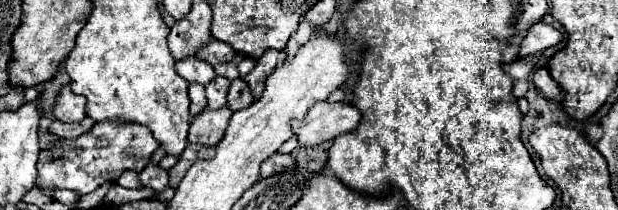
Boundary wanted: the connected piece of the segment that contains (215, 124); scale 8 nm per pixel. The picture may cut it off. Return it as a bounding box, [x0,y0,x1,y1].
[189,106,231,144]

